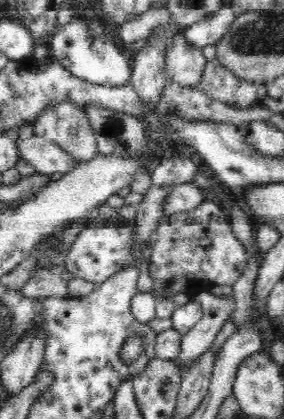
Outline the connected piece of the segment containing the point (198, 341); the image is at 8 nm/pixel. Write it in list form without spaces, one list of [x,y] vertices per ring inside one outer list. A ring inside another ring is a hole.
[[[209,291],[200,292],[194,297],[202,306],[203,316],[199,323],[191,331],[182,335],[180,354],[174,360],[176,366],[183,369],[185,363],[200,358],[212,343],[225,323],[234,316],[236,310],[236,298],[218,298]]]

